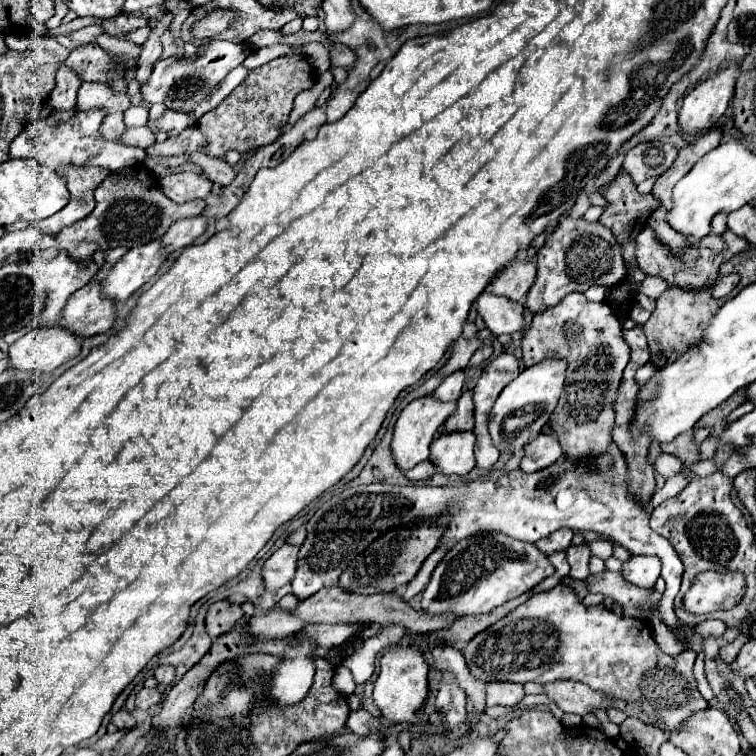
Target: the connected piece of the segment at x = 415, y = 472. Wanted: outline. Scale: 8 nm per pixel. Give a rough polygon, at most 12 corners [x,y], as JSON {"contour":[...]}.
{"contour":[[424,460],[406,478],[422,480],[436,474],[434,464]]}

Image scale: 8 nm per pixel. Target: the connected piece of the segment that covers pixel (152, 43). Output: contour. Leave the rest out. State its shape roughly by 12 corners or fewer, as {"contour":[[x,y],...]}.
{"contour":[[168,10],[160,24],[142,44],[136,80],[146,84],[152,66],[162,56],[160,34],[168,28],[172,12]]}

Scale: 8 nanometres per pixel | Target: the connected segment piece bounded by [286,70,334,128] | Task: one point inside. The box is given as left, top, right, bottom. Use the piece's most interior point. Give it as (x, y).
(305, 101)

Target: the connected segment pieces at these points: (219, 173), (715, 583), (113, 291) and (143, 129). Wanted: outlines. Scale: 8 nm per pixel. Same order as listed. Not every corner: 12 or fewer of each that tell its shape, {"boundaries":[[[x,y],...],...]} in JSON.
{"boundaries":[[[202,152],[180,156],[146,156],[144,166],[178,166],[196,162],[216,184],[228,186],[236,178],[234,168],[224,158],[212,158]],[[702,572],[684,596],[686,610],[730,608],[744,594],[738,572]],[[160,238],[128,250],[102,282],[126,302],[156,276],[166,254]],[[148,126],[126,128],[118,142],[148,148],[154,134]]]}

